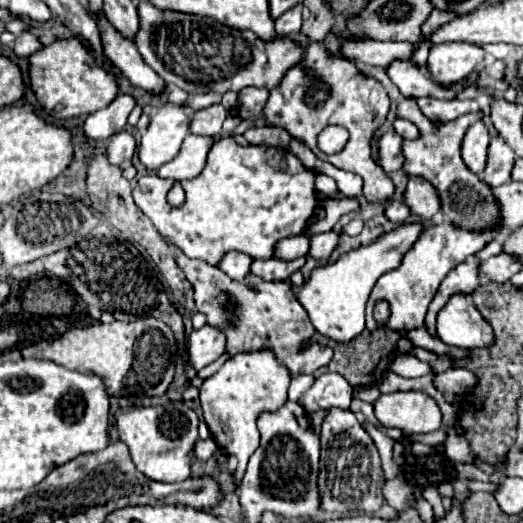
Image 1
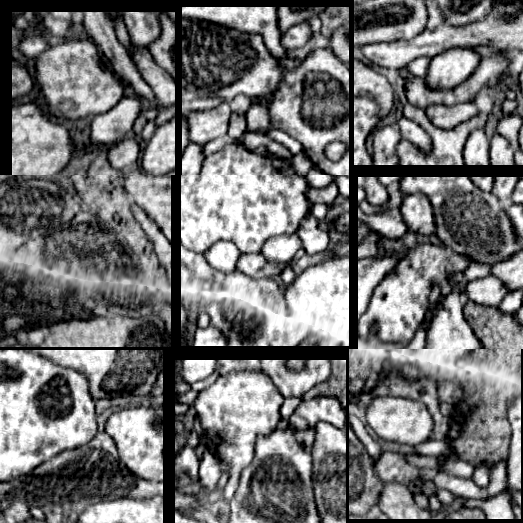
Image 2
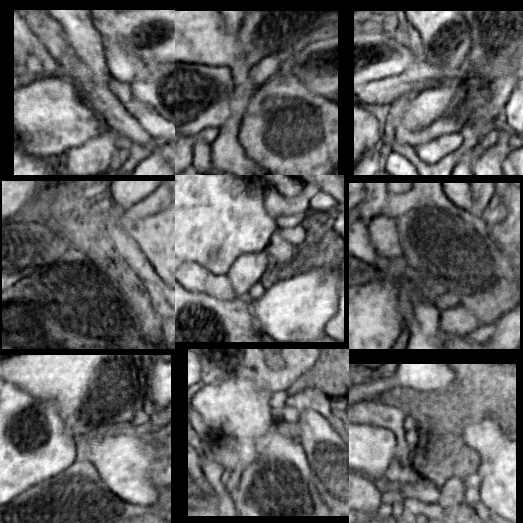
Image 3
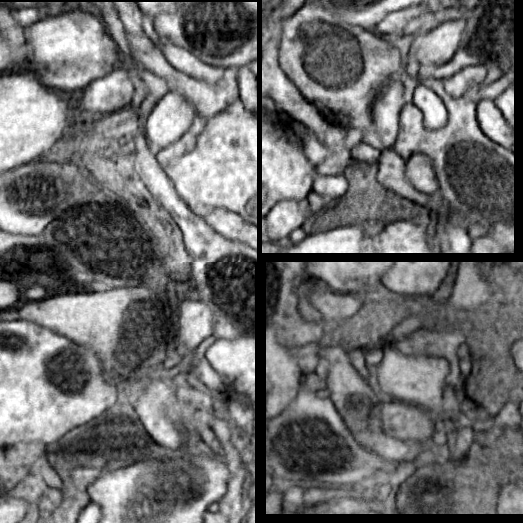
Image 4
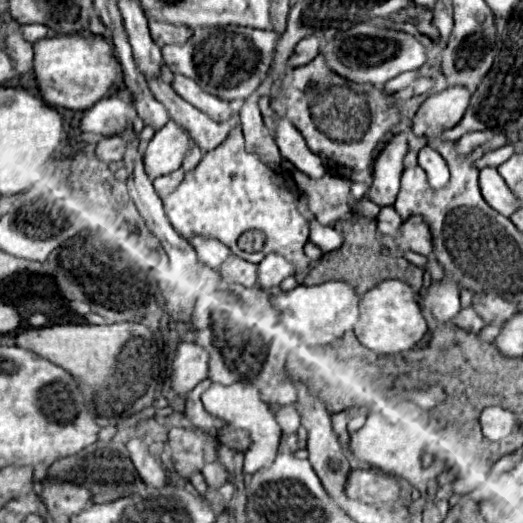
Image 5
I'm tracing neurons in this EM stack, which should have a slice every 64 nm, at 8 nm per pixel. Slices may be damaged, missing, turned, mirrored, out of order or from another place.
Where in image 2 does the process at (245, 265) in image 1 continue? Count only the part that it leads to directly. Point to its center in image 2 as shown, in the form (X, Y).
(224, 256)

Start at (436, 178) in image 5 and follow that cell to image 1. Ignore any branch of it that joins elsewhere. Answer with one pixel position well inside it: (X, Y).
(406, 130)

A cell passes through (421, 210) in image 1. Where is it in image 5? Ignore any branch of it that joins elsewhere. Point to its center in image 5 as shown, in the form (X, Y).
(413, 237)

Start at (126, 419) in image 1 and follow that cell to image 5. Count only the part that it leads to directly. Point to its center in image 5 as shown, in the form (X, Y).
(150, 473)

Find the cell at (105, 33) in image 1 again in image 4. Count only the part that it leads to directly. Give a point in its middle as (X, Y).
(182, 60)

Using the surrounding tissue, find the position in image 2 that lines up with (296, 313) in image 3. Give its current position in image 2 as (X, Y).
(325, 302)

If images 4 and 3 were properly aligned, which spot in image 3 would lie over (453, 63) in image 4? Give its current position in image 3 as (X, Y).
(429, 131)

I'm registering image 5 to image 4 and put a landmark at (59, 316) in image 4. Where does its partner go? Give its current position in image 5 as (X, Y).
(58, 345)

